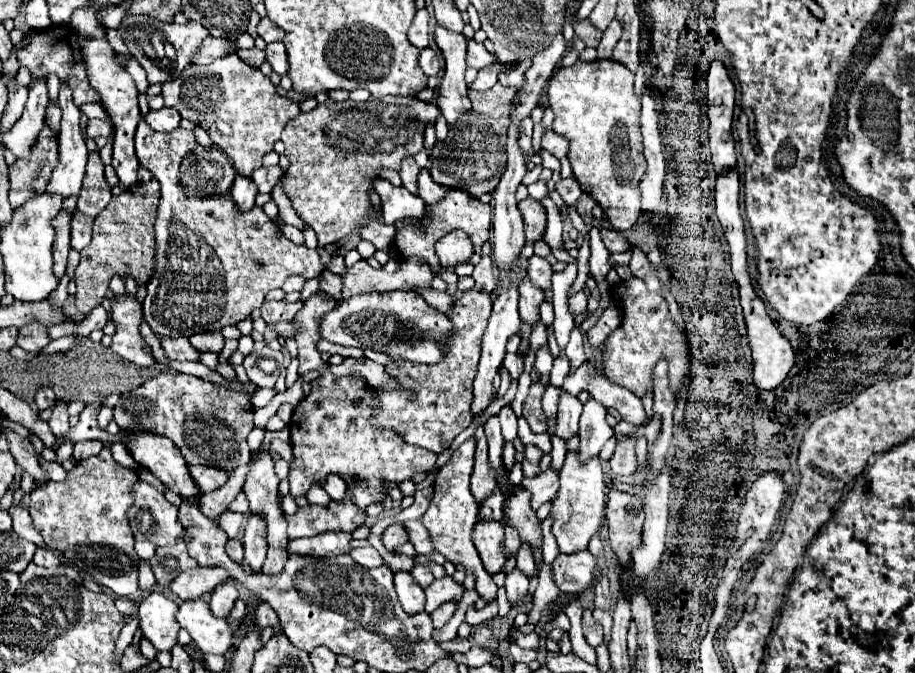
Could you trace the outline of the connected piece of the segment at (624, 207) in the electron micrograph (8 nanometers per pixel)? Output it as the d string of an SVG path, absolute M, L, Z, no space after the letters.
M597 59L561 67L547 87L549 105L555 113L553 131L571 141L569 163L581 189L589 193L607 215L611 229L627 231L641 215L639 181L645 173L639 113L641 103L633 91L635 75L621 63Z

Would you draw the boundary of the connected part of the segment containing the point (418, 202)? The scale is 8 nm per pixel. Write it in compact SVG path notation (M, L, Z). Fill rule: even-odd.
M375 179L373 189L379 193L383 203L383 219L387 225L405 217L423 217L425 203L405 187L395 187L387 179Z

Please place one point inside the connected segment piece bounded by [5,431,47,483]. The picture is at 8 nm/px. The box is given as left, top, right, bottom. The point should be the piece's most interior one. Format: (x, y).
(19, 447)

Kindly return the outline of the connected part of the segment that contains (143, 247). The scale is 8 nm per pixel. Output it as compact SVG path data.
M151 179L147 183L135 183L121 195L113 197L109 205L95 217L93 239L81 251L81 261L75 270L74 281L77 289L74 295L76 307L89 315L93 307L101 305L109 287L109 281L119 275L121 279L133 277L137 287L147 285L155 269L155 219L159 203L159 181Z

